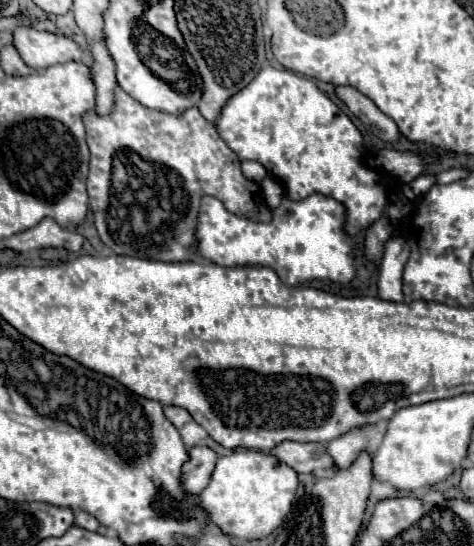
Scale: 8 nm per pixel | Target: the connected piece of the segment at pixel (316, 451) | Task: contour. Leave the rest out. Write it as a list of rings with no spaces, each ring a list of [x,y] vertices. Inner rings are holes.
[[[281,442],[271,448],[267,454],[289,464],[295,472],[307,474],[313,470],[329,470],[335,466],[333,458],[327,454],[323,444],[299,444],[299,442]]]

